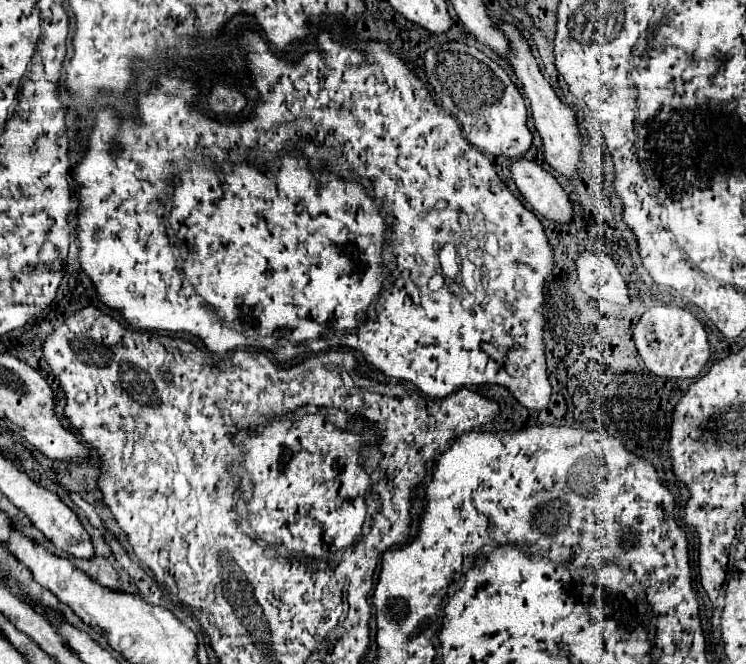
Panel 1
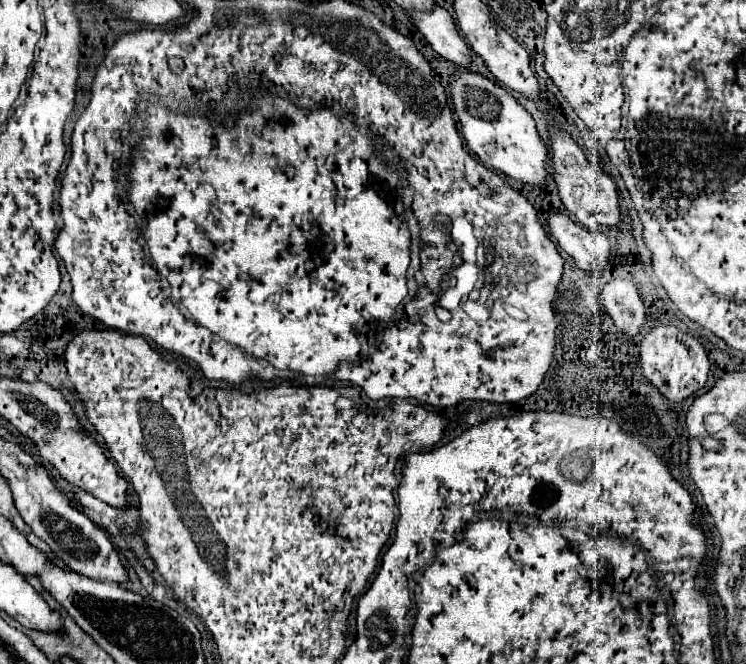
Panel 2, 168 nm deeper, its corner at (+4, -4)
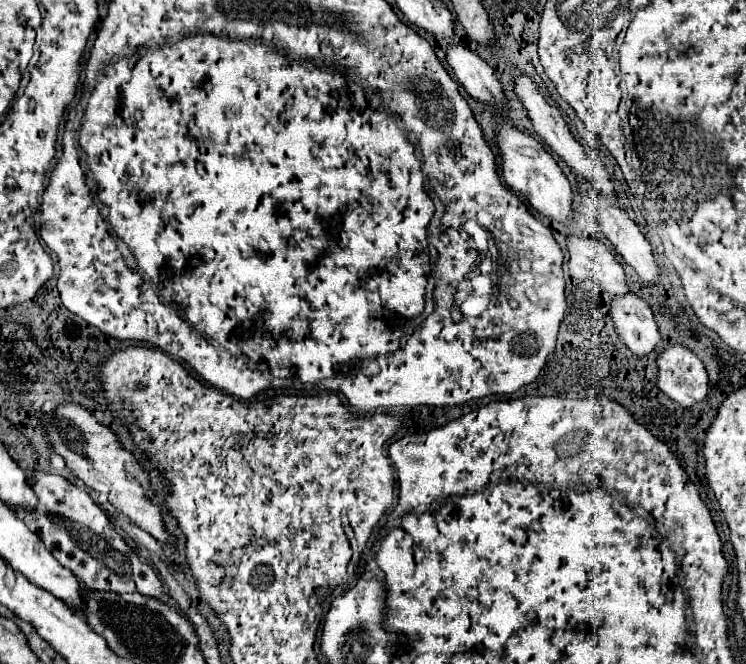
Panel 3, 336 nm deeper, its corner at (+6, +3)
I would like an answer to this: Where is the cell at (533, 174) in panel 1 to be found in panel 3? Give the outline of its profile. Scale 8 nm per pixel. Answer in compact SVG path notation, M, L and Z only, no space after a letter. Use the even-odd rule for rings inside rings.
M566 234L566 246L570 252L568 268L572 278L592 278L612 296L630 290L624 278L622 264L616 260L612 250L604 242L588 240L576 234Z

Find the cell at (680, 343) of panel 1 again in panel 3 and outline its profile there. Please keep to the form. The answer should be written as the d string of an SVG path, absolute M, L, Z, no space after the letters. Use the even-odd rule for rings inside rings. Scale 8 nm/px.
M670 344L666 346L658 358L658 388L678 402L680 406L688 408L708 394L708 374L702 360L684 344Z

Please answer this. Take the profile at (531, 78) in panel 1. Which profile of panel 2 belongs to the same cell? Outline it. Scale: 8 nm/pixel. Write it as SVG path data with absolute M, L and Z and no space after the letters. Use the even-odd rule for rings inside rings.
M554 125L550 131L552 137L552 167L554 167L554 181L558 185L558 193L562 203L566 205L568 213L576 219L576 223L584 227L592 227L592 219L608 229L618 229L622 225L620 207L618 207L618 195L616 185L608 175L596 175L592 167L588 165L582 149L576 145L576 141L562 129L562 125Z

